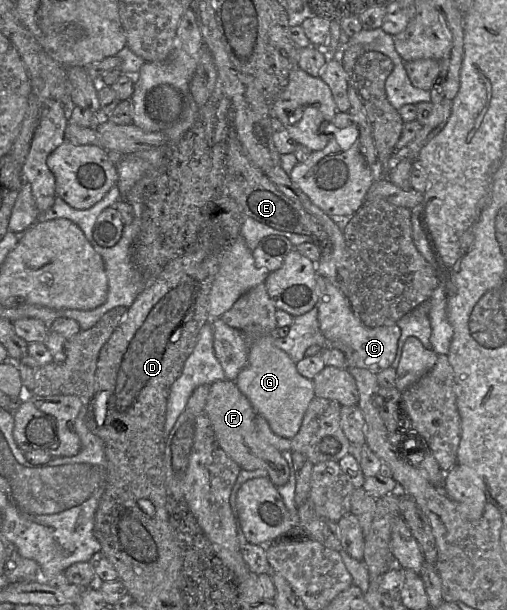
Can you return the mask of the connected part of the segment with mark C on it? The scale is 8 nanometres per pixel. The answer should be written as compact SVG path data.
M317 273L318 321L321 332L331 344L347 347L348 365L378 374L390 367L396 357L401 329L397 324L367 327L354 314L348 297L329 280Z

